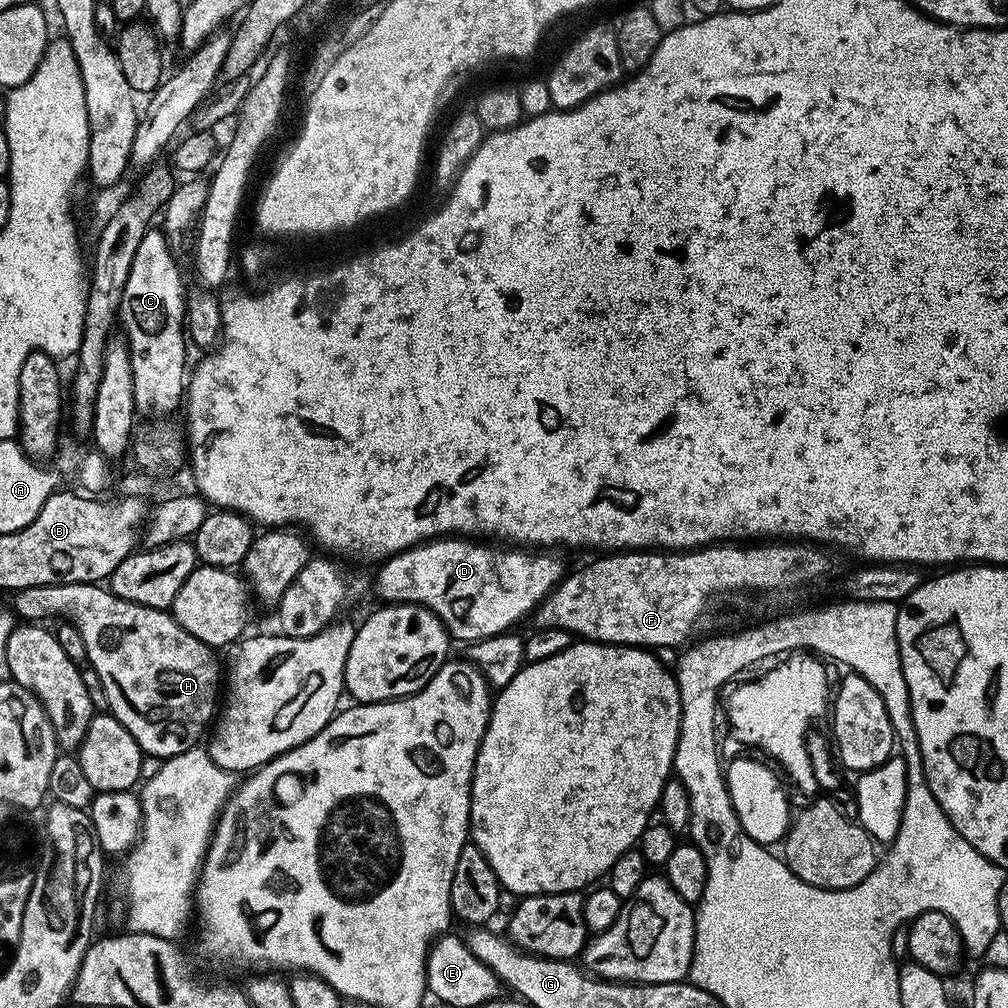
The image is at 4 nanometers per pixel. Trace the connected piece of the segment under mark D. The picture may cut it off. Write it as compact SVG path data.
M453 534L443 538L433 538L425 540L422 544L416 544L412 548L408 548L405 552L399 552L393 556L389 556L387 560L379 565L380 573L376 576L376 592L381 596L384 604L421 604L424 608L428 608L435 616L443 622L444 627L448 630L448 635L453 641L464 640L463 642L471 642L473 640L485 640L491 636L503 636L512 628L524 615L531 613L536 607L542 603L551 593L553 588L560 583L565 575L566 567L556 556L547 556L544 550L525 550L520 546L489 546L484 542L477 542L472 538L461 538L459 535Z

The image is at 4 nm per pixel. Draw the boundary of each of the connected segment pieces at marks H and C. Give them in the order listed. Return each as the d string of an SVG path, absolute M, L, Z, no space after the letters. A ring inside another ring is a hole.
M47 584L46 586L19 589L13 596L16 597L13 598L13 605L11 604L11 607L17 613L20 611L24 615L23 619L25 621L40 622L43 621L43 616L64 616L60 618L63 618L67 623L75 624L76 629L82 634L83 640L86 641L87 663L98 674L98 678L102 678L102 690L106 690L106 698L108 699L107 711L115 716L118 722L122 722L122 726L126 726L126 730L130 730L134 742L138 742L141 753L148 755L149 752L152 756L167 758L197 747L205 739L206 733L209 731L210 725L217 715L218 705L222 700L222 668L220 672L220 664L216 661L217 653L213 648L206 642L194 638L194 634L182 630L182 626L174 619L171 611L163 608L142 606L129 600L123 600L115 596L107 587L101 586L100 584Z
M156 226L149 227L148 233L138 246L138 251L134 253L134 266L130 266L130 278L126 278L126 290L122 294L118 320L122 328L124 324L122 332L128 342L128 352L132 355L130 366L134 370L134 402L136 411L141 417L168 418L179 404L181 407L186 396L184 363L188 360L189 348L186 343L184 318L186 283L184 284L183 278L180 277L180 268L176 264L179 264L177 257L173 256L163 231Z

